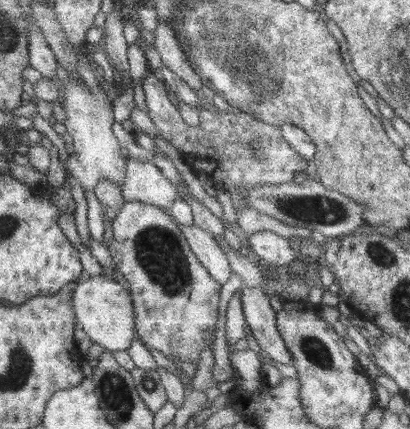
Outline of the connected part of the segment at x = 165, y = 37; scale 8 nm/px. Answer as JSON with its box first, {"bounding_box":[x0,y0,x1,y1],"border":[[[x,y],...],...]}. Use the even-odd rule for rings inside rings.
{"bounding_box":[154,21,204,93],"border":[[[159,21],[154,35],[156,36],[154,46],[161,54],[163,65],[166,65],[175,75],[179,76],[191,89],[200,93],[204,83],[203,79],[189,63],[172,25],[168,21]]]}

